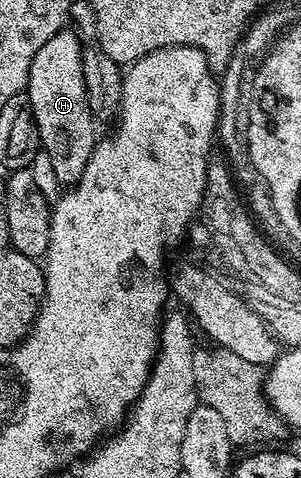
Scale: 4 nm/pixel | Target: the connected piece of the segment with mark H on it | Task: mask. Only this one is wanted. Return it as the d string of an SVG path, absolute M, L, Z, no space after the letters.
M63 28L36 52L29 65L26 93L32 104L39 145L51 157L52 168L62 186L78 182L98 139L98 132L94 130L96 120L87 104L83 49L81 37L73 29Z

